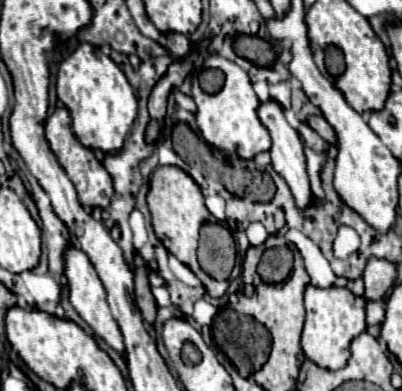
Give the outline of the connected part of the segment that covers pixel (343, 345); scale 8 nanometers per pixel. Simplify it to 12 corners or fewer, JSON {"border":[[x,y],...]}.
{"border":[[306,287],[304,355],[330,371],[366,331],[346,287]]}

